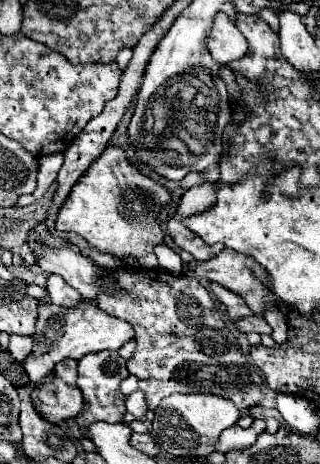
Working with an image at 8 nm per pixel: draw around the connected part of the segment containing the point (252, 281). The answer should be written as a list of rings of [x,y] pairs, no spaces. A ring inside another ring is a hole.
[[[224,249],[218,257],[206,263],[184,263],[184,269],[194,271],[198,277],[204,277],[208,281],[220,283],[228,291],[240,295],[252,313],[264,315],[264,303],[276,301],[274,295],[264,287],[266,273],[238,251]]]

